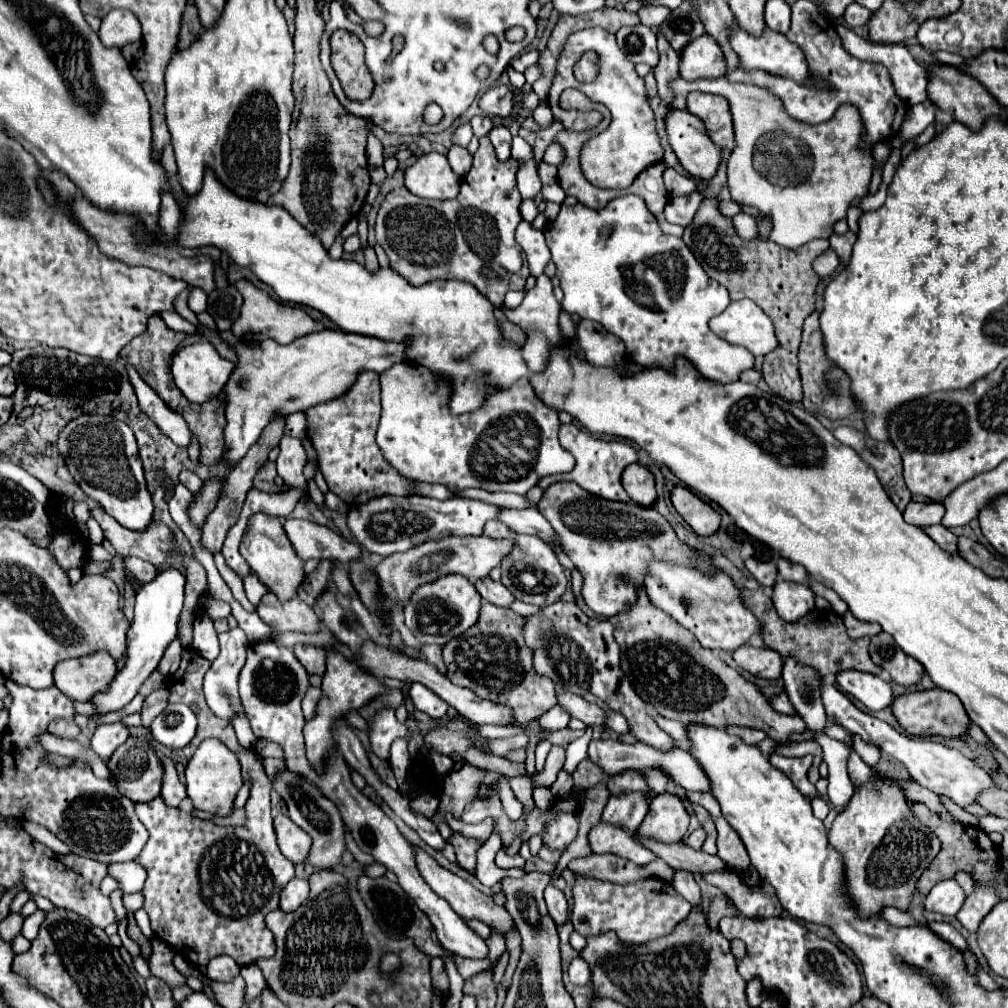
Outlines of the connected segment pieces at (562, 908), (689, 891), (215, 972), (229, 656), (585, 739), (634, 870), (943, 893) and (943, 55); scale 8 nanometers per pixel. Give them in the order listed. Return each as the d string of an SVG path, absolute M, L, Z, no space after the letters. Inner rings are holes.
M548 886L546 888L546 904L548 904L548 912L550 912L550 916L552 916L552 920L556 924L566 922L568 902L566 902L564 894L558 888L554 888L554 886Z
M674 870L672 876L672 886L676 888L678 894L682 894L690 904L700 904L700 888L694 880L694 876L688 870Z
M216 956L210 960L206 968L208 978L216 982L232 982L240 974L240 966L230 956Z
M234 628L226 634L220 634L218 639L220 656L212 662L210 670L204 676L204 696L206 696L206 704L210 706L210 710L216 716L220 716L224 720L230 720L234 714L244 714L244 708L242 708L240 696L238 696L238 674L240 674L240 668L244 666L246 650L248 650L250 642L248 642L246 634L240 628Z
M587 726L584 735L579 741L568 745L563 769L569 774L572 774L578 767L578 764L587 757L588 745L592 739L592 734L592 727Z
M590 854L584 858L574 858L568 862L572 872L580 872L584 876L594 876L598 880L608 880L614 884L628 884L638 880L640 876L648 876L644 866L636 866L630 860L620 860L612 854Z
M950 878L950 880L944 880L944 882L938 882L928 898L926 898L926 908L932 908L934 912L938 914L944 914L944 916L956 916L956 912L960 910L960 906L964 904L964 890L960 888L960 884Z
M938 51L935 53L936 60L942 64L948 64L952 66L964 66L966 64L966 58L958 54L953 54L945 51Z

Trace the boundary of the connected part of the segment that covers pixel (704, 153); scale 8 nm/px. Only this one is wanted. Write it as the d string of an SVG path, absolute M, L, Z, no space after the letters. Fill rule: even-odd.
M668 110L666 132L684 170L698 180L716 176L722 162L722 150L710 140L704 122L688 110Z

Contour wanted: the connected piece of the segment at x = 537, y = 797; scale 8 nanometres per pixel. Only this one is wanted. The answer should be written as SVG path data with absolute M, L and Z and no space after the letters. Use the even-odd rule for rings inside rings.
M536 788L536 790L534 790L534 802L536 802L536 806L538 806L540 814L544 814L544 812L552 806L554 796L550 794L550 790L548 790L548 788Z

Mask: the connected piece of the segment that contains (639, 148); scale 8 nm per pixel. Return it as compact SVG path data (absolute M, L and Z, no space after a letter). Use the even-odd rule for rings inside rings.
M584 28L568 36L560 52L552 88L548 92L548 104L554 116L558 110L558 98L566 88L576 88L584 92L592 102L604 104L612 114L610 126L602 130L600 134L592 136L580 150L580 168L588 182L592 182L598 188L622 190L622 188L628 188L642 170L646 170L652 164L658 164L664 158L664 148L656 134L656 118L648 104L644 78L640 78L634 70L634 64L626 60L624 52L616 44L614 34L606 32L604 28ZM588 50L596 50L596 54L600 56L600 74L596 82L582 84L574 78L574 64Z

